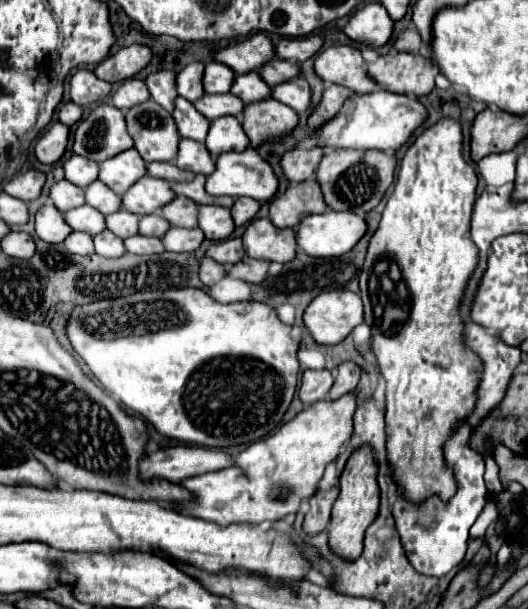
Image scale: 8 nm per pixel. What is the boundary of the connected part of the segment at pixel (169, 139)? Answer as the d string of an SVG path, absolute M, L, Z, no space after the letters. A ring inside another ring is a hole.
M152 99L142 101L126 111L128 133L134 139L134 147L146 163L150 161L174 161L178 151L178 129L170 113Z

